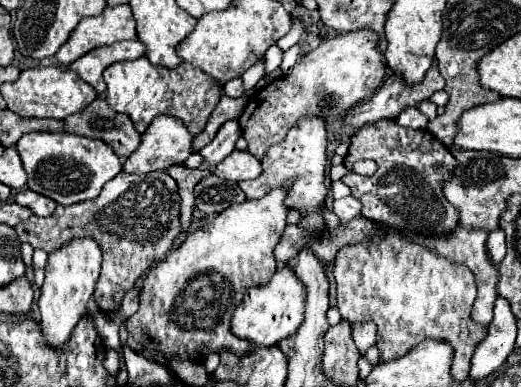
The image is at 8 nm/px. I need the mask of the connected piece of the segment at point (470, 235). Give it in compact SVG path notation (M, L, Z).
M458 227L452 235L442 235L442 237L420 237L420 235L410 235L406 231L400 231L402 235L410 237L412 241L416 243L422 243L426 247L430 247L434 253L438 255L446 255L448 259L454 259L456 263L462 263L466 265L474 277L476 277L476 283L478 283L478 297L476 297L476 303L474 303L474 309L472 309L472 317L478 321L478 323L490 323L492 321L492 309L494 309L494 301L498 299L498 291L496 291L496 285L500 281L500 275L498 275L498 265L490 259L488 255L488 249L486 249L486 237L488 233L486 231L474 231L474 229L466 229L466 227Z

